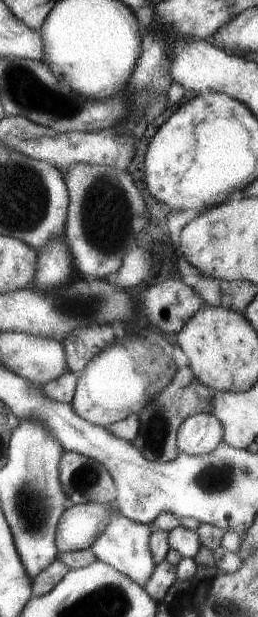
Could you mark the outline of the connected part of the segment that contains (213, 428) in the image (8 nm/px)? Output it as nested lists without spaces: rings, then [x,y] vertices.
[[[212,414],[187,417],[178,429],[177,444],[182,453],[206,455],[223,442],[224,431],[219,419]]]

